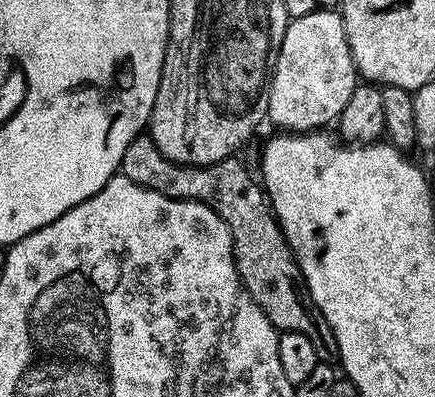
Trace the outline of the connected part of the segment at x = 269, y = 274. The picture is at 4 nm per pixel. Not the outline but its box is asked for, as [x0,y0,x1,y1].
[119,136,339,363]

